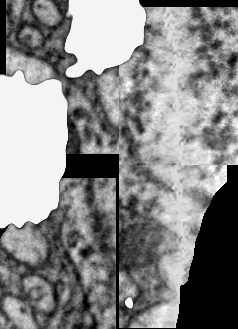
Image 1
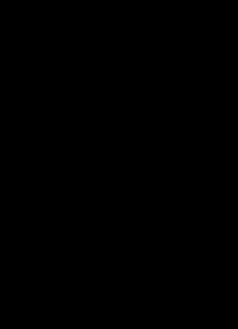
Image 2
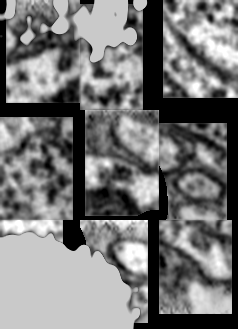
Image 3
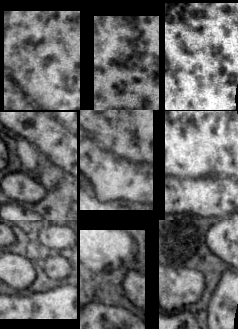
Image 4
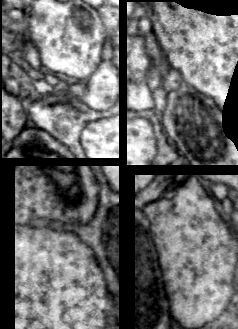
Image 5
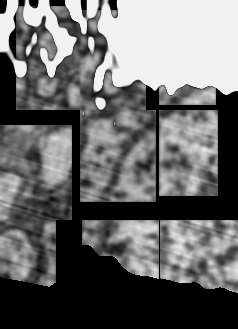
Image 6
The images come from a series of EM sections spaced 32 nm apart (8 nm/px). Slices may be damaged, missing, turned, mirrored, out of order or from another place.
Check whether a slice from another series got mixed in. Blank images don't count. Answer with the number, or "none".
5

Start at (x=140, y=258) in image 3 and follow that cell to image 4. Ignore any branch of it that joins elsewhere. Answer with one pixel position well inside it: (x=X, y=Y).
(x=16, y=271)

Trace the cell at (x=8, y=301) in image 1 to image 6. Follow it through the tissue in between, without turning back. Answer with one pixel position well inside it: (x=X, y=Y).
(x=86, y=67)

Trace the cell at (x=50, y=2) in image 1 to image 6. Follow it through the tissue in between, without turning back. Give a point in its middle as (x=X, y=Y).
(x=76, y=91)

